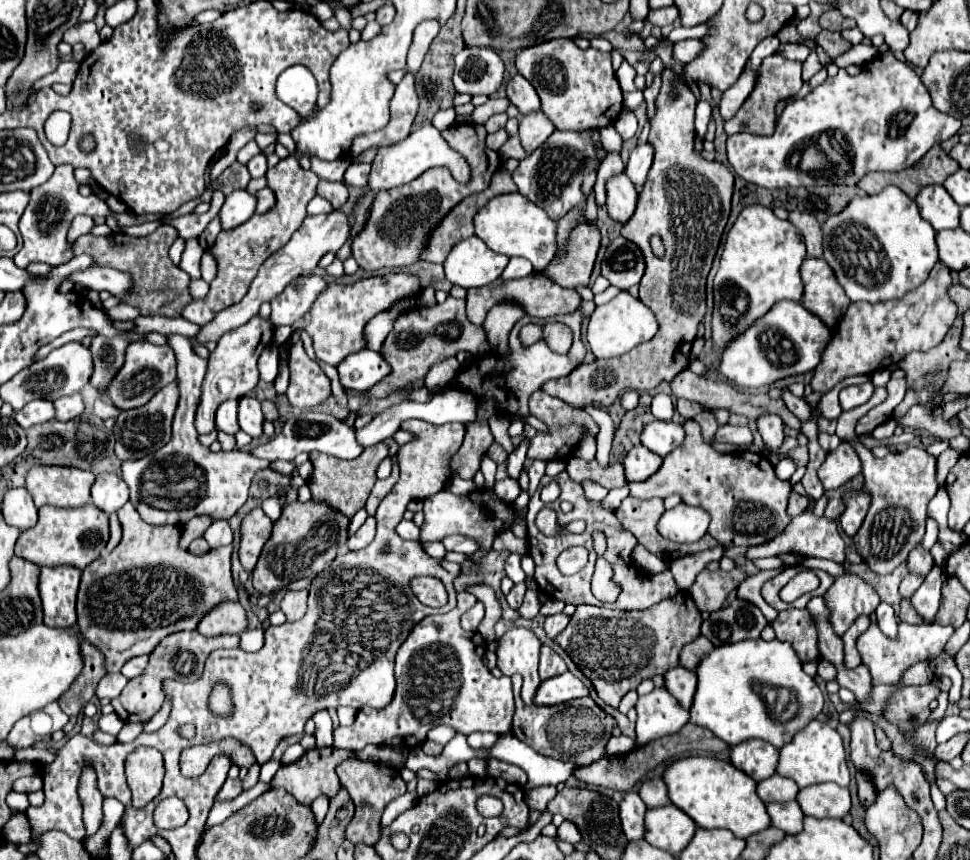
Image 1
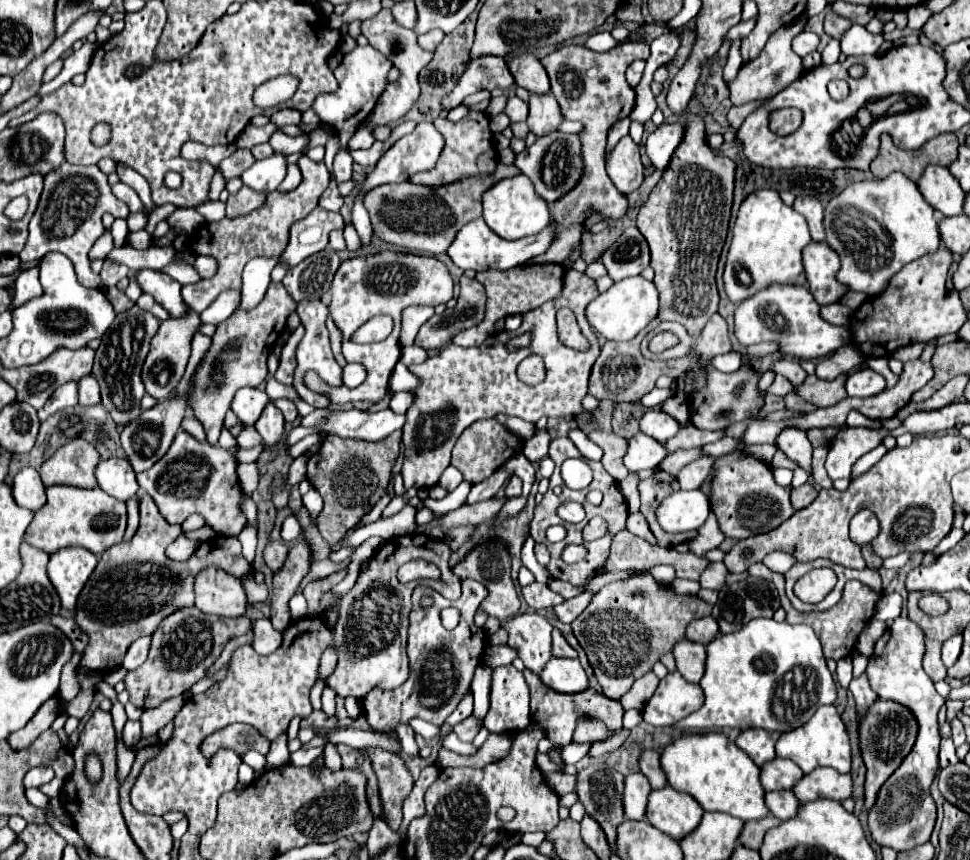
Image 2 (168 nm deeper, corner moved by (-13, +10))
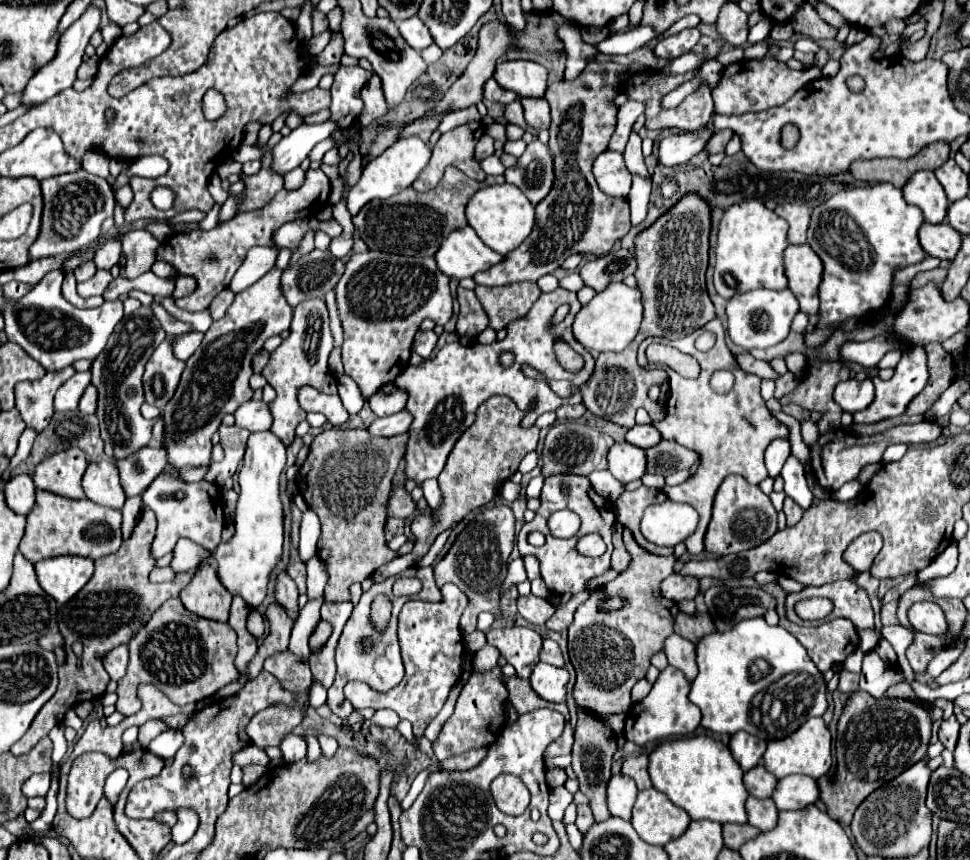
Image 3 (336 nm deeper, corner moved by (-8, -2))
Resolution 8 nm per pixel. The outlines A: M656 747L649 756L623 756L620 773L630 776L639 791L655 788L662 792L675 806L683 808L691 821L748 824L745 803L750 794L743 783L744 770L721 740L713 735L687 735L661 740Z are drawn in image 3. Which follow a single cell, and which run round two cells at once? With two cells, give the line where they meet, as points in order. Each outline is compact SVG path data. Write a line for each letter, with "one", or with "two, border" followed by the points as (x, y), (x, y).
A: two, border (648, 756), (647, 773), (652, 787)

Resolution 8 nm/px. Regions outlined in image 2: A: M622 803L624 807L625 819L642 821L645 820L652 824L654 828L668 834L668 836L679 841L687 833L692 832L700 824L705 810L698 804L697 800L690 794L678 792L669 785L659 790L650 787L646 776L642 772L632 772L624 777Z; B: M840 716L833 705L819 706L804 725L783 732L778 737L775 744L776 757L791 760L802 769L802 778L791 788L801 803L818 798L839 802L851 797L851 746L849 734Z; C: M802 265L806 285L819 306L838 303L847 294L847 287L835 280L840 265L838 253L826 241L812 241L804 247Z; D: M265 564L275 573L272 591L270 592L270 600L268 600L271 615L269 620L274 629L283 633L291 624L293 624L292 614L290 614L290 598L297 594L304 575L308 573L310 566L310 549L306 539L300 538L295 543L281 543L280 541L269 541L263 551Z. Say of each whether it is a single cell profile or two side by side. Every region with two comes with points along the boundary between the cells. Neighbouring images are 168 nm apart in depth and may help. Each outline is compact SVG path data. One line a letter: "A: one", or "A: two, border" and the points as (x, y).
A: two, border (651, 789), (647, 795), (645, 818)
B: two, border (803, 773), (818, 766), (828, 766), (837, 771), (848, 773)
C: one
D: two, border (290, 544), (284, 565), (275, 573)

